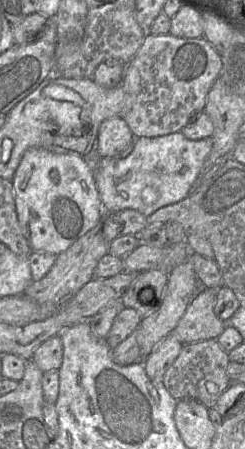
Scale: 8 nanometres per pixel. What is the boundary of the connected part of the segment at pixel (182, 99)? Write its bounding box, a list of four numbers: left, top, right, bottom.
[119,32,220,138]

